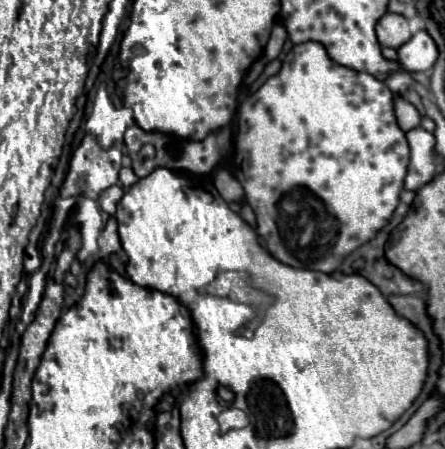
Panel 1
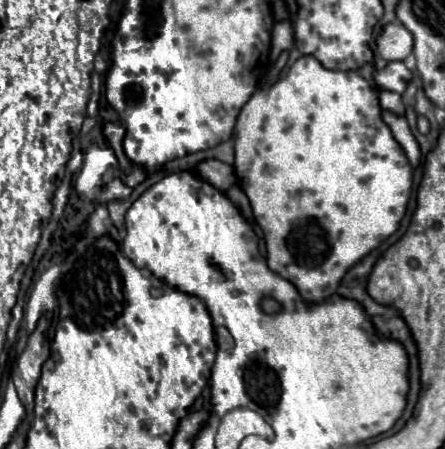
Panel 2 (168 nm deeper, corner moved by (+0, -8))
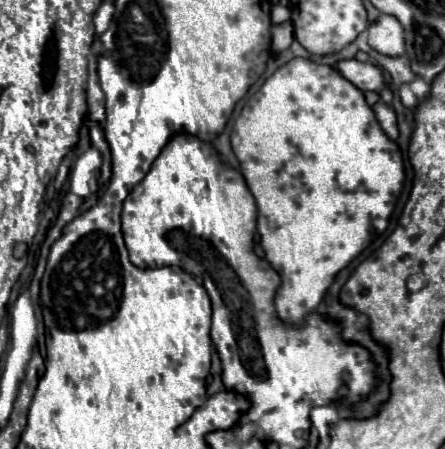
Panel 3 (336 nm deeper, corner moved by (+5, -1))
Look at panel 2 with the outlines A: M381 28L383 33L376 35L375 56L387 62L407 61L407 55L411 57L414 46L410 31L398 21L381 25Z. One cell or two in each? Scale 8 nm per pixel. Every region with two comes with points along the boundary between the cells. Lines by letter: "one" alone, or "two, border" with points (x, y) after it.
A: one

